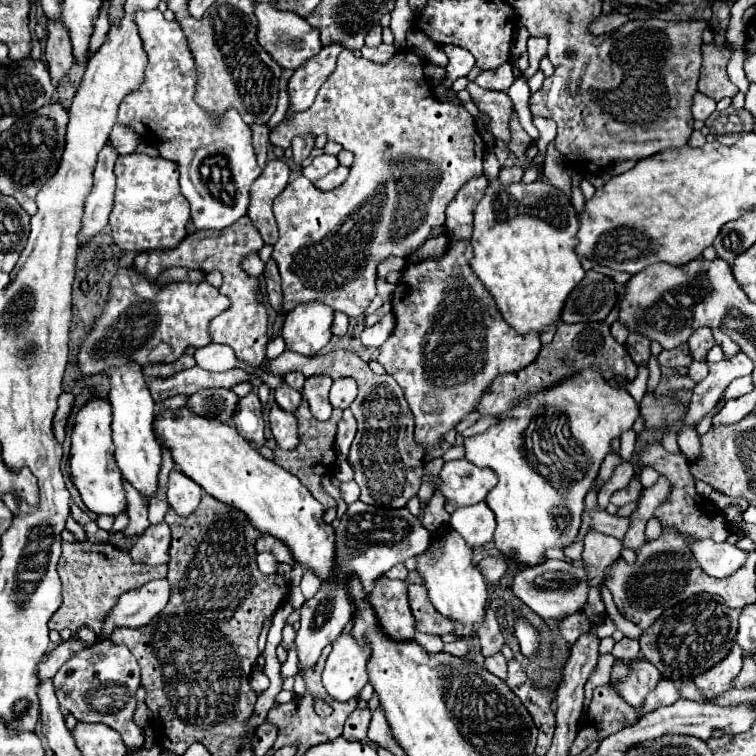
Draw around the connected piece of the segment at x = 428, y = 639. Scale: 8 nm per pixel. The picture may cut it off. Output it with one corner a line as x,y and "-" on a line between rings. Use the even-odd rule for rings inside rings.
415,631
415,639
421,641
429,653
433,651
441,651
443,649
443,641
439,635
433,635
433,633
421,633
421,631

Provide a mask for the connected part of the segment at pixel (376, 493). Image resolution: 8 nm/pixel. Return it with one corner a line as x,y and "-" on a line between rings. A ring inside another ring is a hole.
285,351
275,359
269,359
265,367
257,369
265,371
277,377
285,377
287,373
299,371
305,377
311,375
329,375
333,379
339,379
343,375
351,375
361,393
361,407
351,407
359,431
351,443
349,451
349,465
355,471
355,481
361,487
361,501
369,505
379,507
405,507
407,501
417,495
423,479
423,447
419,447
413,441
413,413
403,397
403,389
399,383
393,381
391,375
375,375
367,361
363,361
353,351
331,351
327,355
315,355
315,357
303,357
293,351

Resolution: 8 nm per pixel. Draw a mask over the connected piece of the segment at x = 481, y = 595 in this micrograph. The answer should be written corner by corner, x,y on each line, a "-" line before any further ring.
449,531
445,535
445,539
439,545
431,545
429,551
433,553
433,557
429,555
421,555
417,571
421,573
425,587
429,591
429,599
435,605
435,609
453,619
459,621
465,627
479,627
485,621
485,603
487,603
487,585
483,581
483,575
479,573
479,569
473,563
473,551
467,547
467,543
463,541
463,537
459,537
459,533

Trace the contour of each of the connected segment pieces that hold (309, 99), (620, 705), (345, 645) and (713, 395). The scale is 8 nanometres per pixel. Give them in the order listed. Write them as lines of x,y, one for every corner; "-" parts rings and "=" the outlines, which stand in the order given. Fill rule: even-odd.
329,43
321,49
321,53
317,53
309,61
305,61
293,73
293,77
289,79
289,85
287,85
289,101
291,101
289,113
311,107
315,93
319,91
323,81
329,77
329,73
335,69
337,53
341,53
341,49
343,47
339,43
=
609,685
595,688
589,707
591,707
588,714
589,722
595,727
601,727
603,737
607,737
627,725
633,725
633,721
639,719
637,709
627,705
=
341,633
335,639
323,669
323,687
327,693
337,701
357,697
367,683
367,659
367,645
359,645
349,633
=
739,351
737,357
731,357
731,361
723,359
719,363
709,363
709,375
693,389
693,397
689,403
689,411
683,419
683,425
695,429
695,425
717,405
727,385
735,377
751,375
751,371
753,363
743,351

